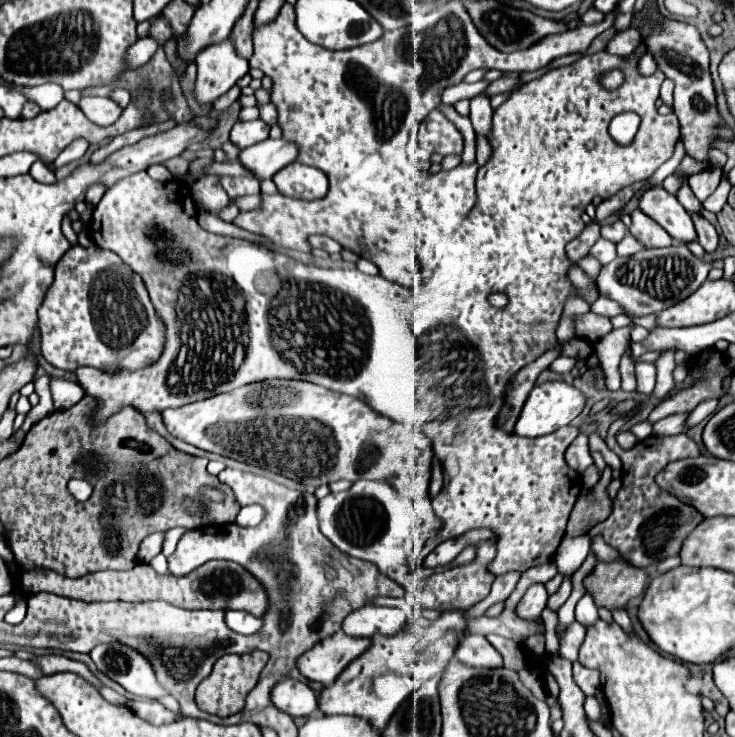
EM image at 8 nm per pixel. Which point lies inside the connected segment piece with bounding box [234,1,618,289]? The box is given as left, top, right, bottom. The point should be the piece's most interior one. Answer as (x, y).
(348, 111)

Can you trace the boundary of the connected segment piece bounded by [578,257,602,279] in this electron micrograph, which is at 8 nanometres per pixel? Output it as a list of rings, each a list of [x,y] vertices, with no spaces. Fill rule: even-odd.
[[[584,257],[584,259],[578,261],[578,267],[582,267],[592,279],[596,279],[596,275],[598,275],[598,271],[600,271],[602,265],[594,257]]]

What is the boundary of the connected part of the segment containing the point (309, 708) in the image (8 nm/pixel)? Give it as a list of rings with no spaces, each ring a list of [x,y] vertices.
[[[284,677],[272,689],[272,703],[292,717],[310,717],[318,711],[316,693],[306,683],[292,677]]]

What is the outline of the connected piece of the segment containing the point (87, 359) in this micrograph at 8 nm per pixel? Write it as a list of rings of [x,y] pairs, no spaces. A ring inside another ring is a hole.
[[[74,245],[56,263],[54,283],[38,311],[38,325],[44,359],[64,371],[82,365],[108,373],[124,367],[136,371],[156,363],[165,343],[164,323],[157,317],[142,279],[112,251],[96,245],[88,249]],[[96,291],[116,291],[116,299],[96,299]]]

